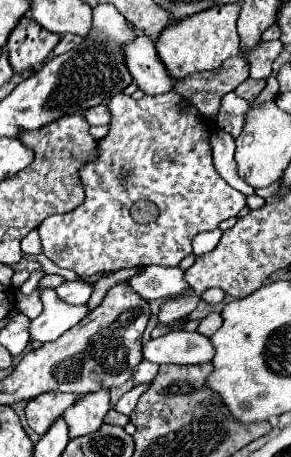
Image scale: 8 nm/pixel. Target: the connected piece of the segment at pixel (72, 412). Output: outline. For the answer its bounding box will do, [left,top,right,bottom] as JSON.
[64,389,110,439]

